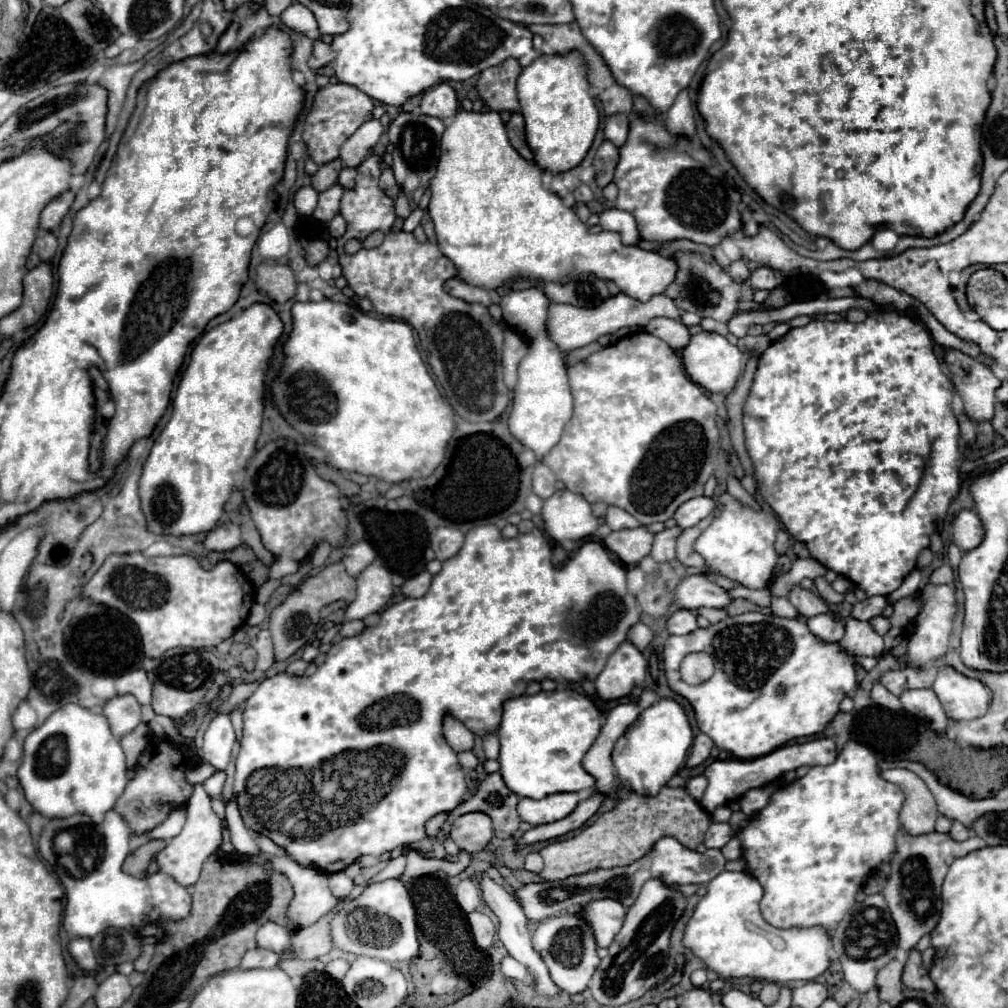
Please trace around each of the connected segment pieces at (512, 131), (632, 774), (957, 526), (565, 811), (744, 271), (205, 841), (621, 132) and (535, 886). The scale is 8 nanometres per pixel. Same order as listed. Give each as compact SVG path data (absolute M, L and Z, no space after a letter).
M512 113L510 121L506 123L506 131L508 131L508 139L510 139L510 145L528 161L532 161L532 151L526 143L526 137L524 137L524 119L522 119L522 113Z
M664 697L644 709L636 723L630 725L626 733L616 741L612 753L612 761L622 787L642 795L656 795L668 783L668 779L676 775L680 767L684 767L692 739L694 735L688 713L678 701Z
M964 509L954 517L952 531L954 531L952 533L952 541L960 547L960 551L970 551L970 549L978 547L982 537L984 537L982 521L970 509Z
M554 793L544 799L520 799L518 815L530 825L544 825L570 815L578 801L578 793Z
M744 259L734 261L734 263L728 267L728 273L730 273L730 277L734 277L734 281L738 281L738 283L742 283L742 281L746 281L746 279L750 277L750 269L748 269L748 263L746 263Z
M194 785L194 793L186 805L186 825L184 825L182 833L178 837L170 839L166 849L162 849L156 857L160 871L172 875L180 885L194 885L200 877L206 857L214 855L220 849L222 831L224 831L224 825L222 825L222 819L212 809L210 795L204 791L202 785Z
M616 113L616 115L608 117L606 125L604 125L606 139L612 141L616 147L622 147L628 137L628 125L630 125L628 113Z
M662 837L650 853L646 853L642 859L634 861L632 865L612 867L612 869L596 869L596 871L588 871L584 875L574 875L574 877L568 877L564 881L554 881L554 883L546 883L546 881L530 883L520 889L514 889L510 895L518 901L518 905L522 907L522 911L526 913L530 923L540 923L552 915L558 915L558 913L570 911L570 909L578 909L578 907L582 907L594 899L602 899L602 897L614 897L614 899L622 901L626 907L630 907L636 901L644 881L648 881L650 877L658 877L658 879L666 881L668 885L708 883L724 871L724 865L726 865L726 859L720 849L706 849L704 853L698 853L672 837Z

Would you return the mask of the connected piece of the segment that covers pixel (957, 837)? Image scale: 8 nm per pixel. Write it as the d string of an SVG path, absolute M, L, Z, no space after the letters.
M954 821L954 823L952 823L952 829L950 829L950 837L952 837L954 841L966 841L966 839L970 837L970 829L964 827L962 823Z

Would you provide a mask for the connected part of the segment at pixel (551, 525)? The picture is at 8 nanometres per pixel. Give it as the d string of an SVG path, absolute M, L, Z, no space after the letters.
M568 489L556 491L544 501L542 517L548 535L558 543L564 539L576 541L590 537L598 527L598 521L592 513L592 503Z

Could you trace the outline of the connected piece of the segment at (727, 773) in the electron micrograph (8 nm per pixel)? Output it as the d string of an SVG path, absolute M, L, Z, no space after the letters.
M820 737L820 739L812 739L808 743L792 743L792 745L782 745L774 751L770 751L768 755L756 757L756 759L716 759L714 763L710 763L704 771L704 775L708 777L708 789L702 797L702 807L712 813L716 807L726 805L728 801L736 801L740 799L746 791L756 789L756 787L764 787L770 781L778 779L782 773L794 771L802 765L806 767L814 767L814 765L830 765L834 763L838 757L838 747L836 741L830 737Z

